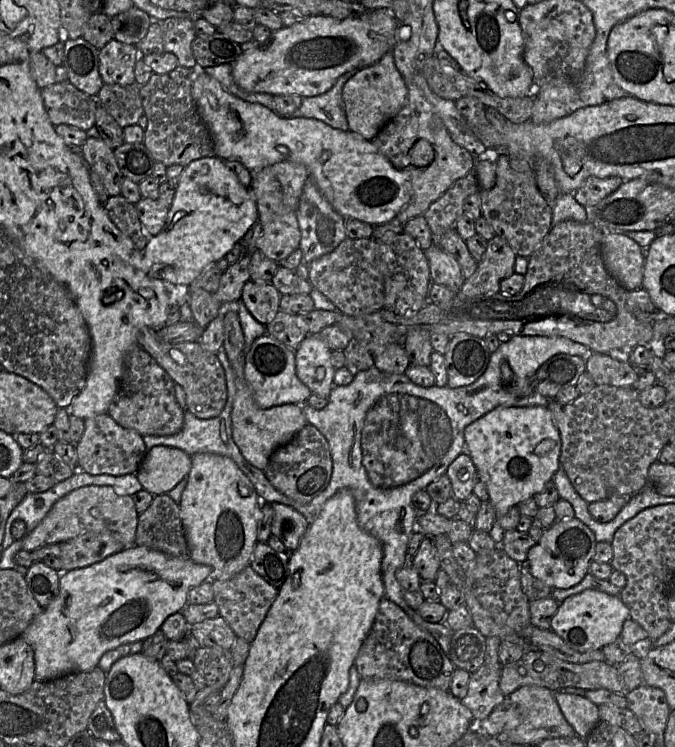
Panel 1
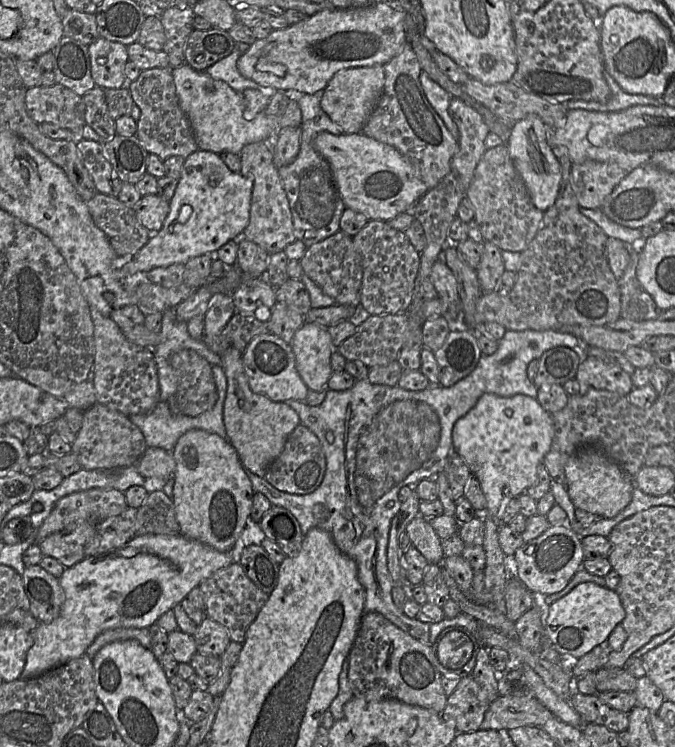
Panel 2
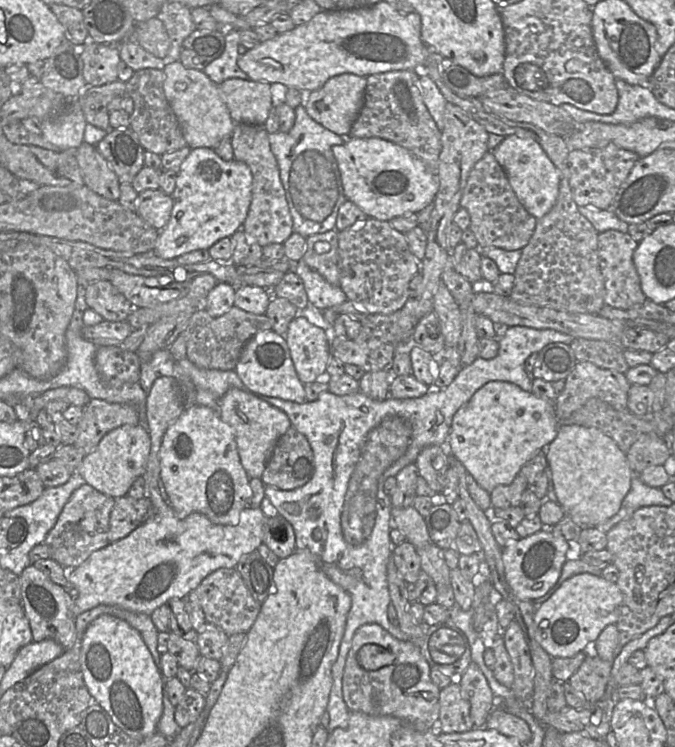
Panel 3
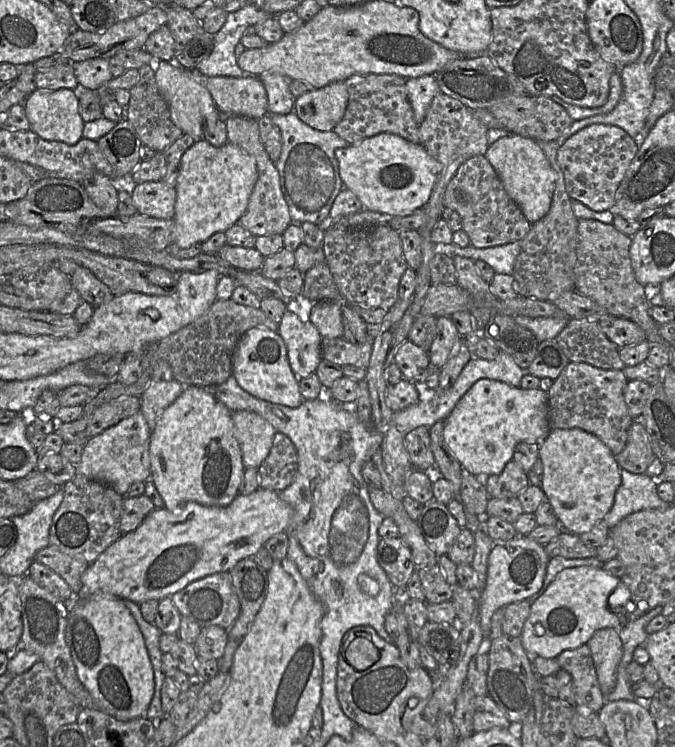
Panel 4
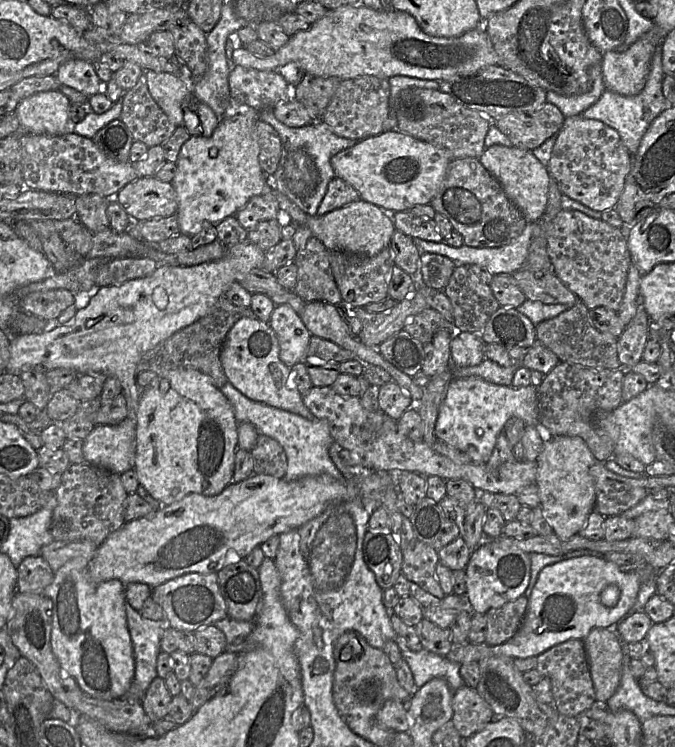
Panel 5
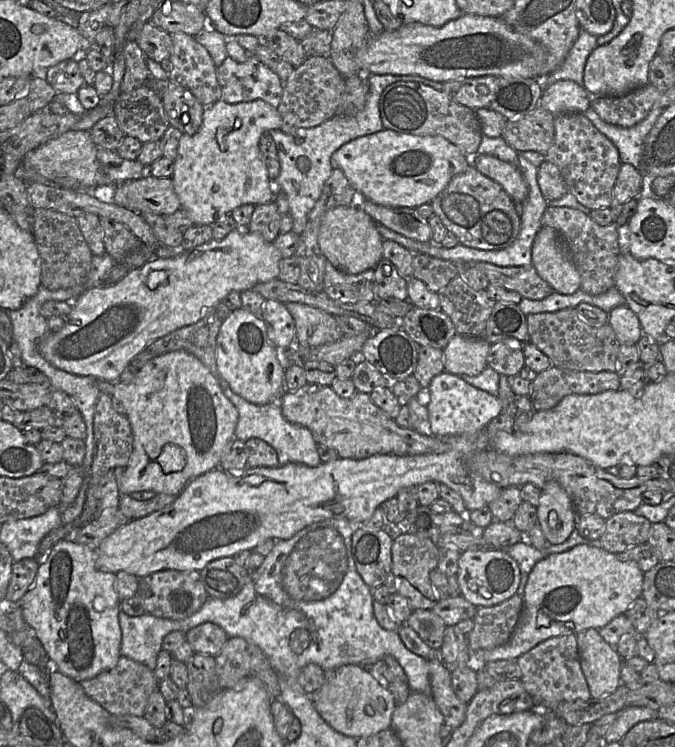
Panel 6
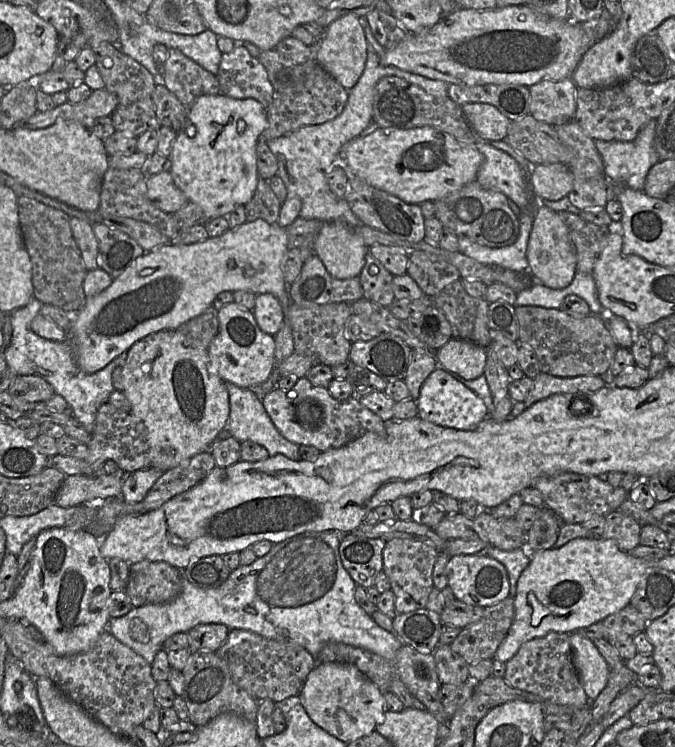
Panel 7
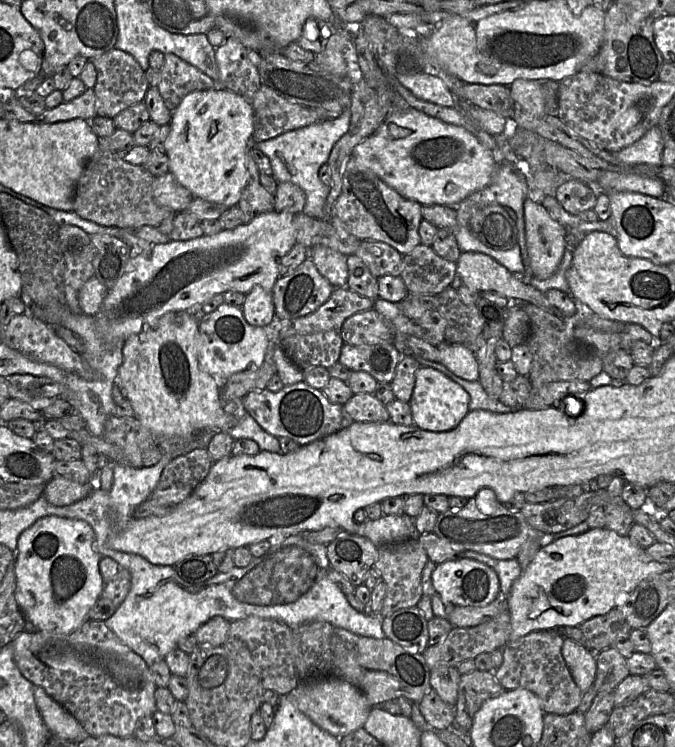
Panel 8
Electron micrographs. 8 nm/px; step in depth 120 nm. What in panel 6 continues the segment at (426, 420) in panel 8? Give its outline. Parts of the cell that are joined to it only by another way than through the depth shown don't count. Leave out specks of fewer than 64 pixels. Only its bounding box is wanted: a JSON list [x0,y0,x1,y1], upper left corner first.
[427,372,501,438]

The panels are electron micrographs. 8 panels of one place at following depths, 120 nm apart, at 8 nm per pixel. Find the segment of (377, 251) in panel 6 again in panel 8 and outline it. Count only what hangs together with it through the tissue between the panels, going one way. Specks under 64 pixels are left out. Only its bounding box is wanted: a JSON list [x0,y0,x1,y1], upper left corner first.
[308,245,348,287]

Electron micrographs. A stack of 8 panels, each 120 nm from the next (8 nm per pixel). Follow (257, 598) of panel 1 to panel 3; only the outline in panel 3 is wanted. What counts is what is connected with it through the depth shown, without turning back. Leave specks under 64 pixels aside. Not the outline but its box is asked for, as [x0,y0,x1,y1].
[184,567,262,636]

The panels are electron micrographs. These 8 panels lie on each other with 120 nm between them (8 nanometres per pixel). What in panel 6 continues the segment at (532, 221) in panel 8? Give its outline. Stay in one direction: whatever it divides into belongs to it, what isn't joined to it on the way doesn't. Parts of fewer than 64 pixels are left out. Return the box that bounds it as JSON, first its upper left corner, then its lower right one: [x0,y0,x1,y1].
[532,226,580,294]

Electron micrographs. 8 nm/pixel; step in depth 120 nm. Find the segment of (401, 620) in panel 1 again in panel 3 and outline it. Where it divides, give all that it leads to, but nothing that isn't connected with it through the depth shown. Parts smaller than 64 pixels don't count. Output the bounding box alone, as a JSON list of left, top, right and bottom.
[343,623,440,731]

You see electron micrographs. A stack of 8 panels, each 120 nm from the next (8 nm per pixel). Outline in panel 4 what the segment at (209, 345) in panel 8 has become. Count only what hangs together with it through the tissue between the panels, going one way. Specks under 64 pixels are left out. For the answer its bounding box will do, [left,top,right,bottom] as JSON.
[232,328,304,408]

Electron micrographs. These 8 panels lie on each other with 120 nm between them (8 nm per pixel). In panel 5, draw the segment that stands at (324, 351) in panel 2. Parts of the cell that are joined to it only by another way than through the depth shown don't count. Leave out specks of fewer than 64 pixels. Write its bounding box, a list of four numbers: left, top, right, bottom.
[268,305,312,369]

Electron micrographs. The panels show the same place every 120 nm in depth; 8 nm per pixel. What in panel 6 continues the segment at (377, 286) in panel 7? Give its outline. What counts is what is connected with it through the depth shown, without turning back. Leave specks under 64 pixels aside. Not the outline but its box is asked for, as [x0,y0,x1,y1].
[373,258,408,300]

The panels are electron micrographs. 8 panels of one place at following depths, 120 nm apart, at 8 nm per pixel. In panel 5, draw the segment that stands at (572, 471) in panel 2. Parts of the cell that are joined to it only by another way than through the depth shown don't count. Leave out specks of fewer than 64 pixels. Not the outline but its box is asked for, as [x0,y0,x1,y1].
[536,435,598,540]

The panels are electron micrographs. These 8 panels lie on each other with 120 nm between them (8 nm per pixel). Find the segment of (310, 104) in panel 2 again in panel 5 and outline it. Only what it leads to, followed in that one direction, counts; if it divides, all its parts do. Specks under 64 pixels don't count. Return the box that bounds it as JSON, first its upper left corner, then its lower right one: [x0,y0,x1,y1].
[259,110,359,215]

